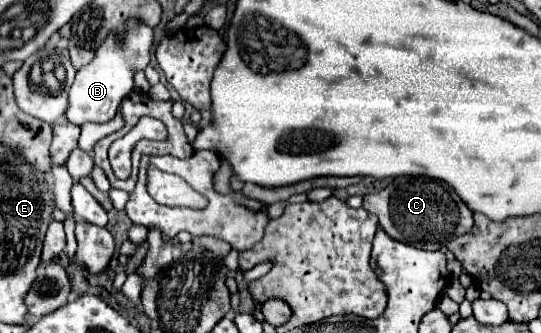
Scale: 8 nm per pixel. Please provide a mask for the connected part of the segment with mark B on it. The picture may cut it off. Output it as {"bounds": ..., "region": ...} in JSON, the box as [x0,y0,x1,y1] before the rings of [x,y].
{"bounds":[66,21,152,127],"region":[[[128,21],[128,31],[118,41],[116,37],[108,37],[104,45],[96,51],[96,57],[76,73],[76,79],[68,93],[66,119],[80,127],[84,123],[106,123],[114,119],[120,101],[134,87],[132,81],[134,69],[144,69],[150,63],[150,47],[152,47],[152,27],[136,21]]]}

